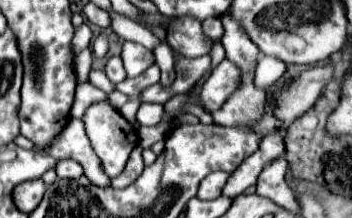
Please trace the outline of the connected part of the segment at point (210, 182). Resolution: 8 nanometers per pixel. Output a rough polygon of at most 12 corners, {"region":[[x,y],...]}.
{"region":[[212,172],[200,182],[198,198],[212,200],[222,194],[230,174]]}

